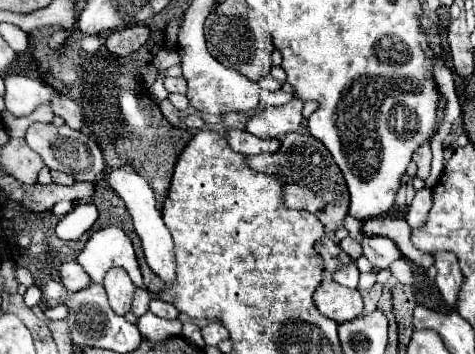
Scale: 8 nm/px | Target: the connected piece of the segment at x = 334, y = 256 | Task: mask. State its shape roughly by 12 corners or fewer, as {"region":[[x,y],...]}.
{"region":[[327,235],[315,243],[323,257],[325,271],[337,269],[353,263],[347,253]]}

